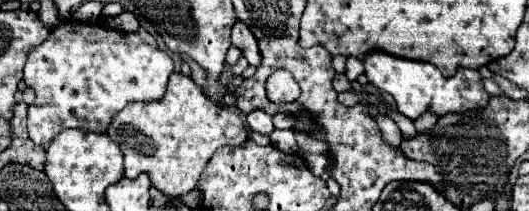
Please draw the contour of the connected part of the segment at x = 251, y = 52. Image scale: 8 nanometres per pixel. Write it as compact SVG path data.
M237 20L235 26L233 26L231 42L239 50L243 50L243 56L249 60L249 64L253 64L253 66L261 64L261 50L259 50L259 44L257 44L257 38L249 30L249 26L243 24L241 20Z

